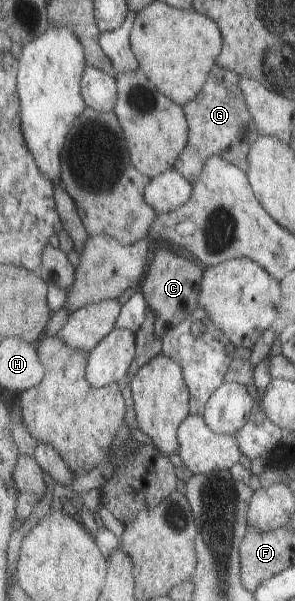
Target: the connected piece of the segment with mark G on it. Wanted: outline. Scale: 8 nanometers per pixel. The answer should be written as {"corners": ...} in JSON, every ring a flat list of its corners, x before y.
{"corners":[[218,63,202,94,185,106,185,112,191,124,192,137,185,153,177,162,177,169,195,185,200,182,208,161,216,155,227,158,246,172,252,170,250,154,258,140,262,138,262,134,252,114,248,96,241,86,241,80,244,79,245,77,239,72]]}

